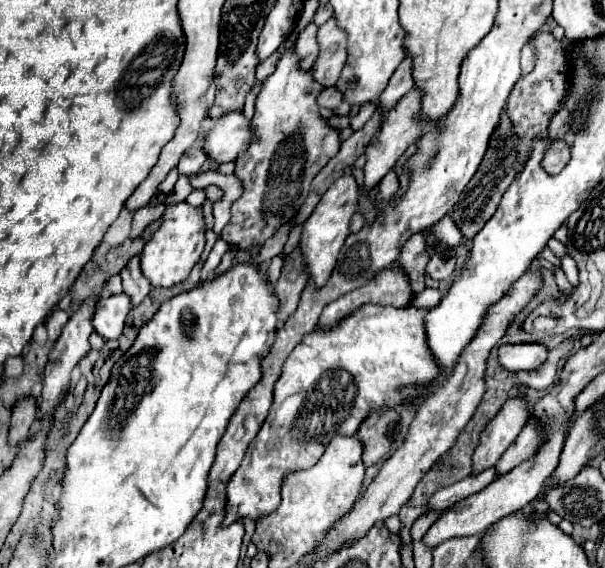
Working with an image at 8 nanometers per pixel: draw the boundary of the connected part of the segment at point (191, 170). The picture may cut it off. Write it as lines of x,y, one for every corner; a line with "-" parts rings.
192,145
190,149
184,151
184,155
182,155
182,159
180,159
180,163
178,163
176,169
178,169
180,175
190,177
190,175
194,175
194,173
200,171
200,167
204,165
206,159
208,159
208,157
206,157
204,149
202,149
200,145

